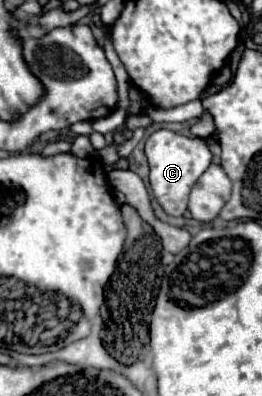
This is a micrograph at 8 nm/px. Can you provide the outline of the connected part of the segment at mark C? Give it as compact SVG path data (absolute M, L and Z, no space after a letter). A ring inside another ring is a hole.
M157 130L147 138L145 154L147 154L149 166L151 166L149 182L151 182L155 200L161 204L161 208L167 214L183 216L183 212L187 210L189 190L211 164L211 152L209 152L207 142L201 138L187 138L183 134L171 132L171 130Z

